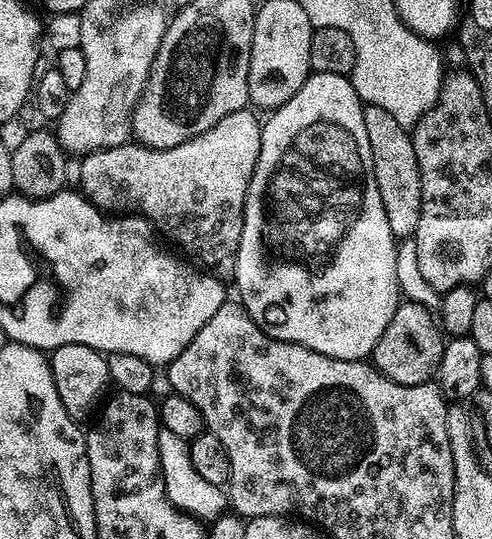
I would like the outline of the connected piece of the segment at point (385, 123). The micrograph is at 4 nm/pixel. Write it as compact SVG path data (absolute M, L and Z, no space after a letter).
M364 105L364 122L366 135L370 139L370 155L374 159L374 179L378 183L378 191L382 195L382 208L386 210L386 219L390 223L390 231L397 239L415 238L418 219L422 211L422 179L418 171L418 155L414 155L412 134L390 111L377 105Z

